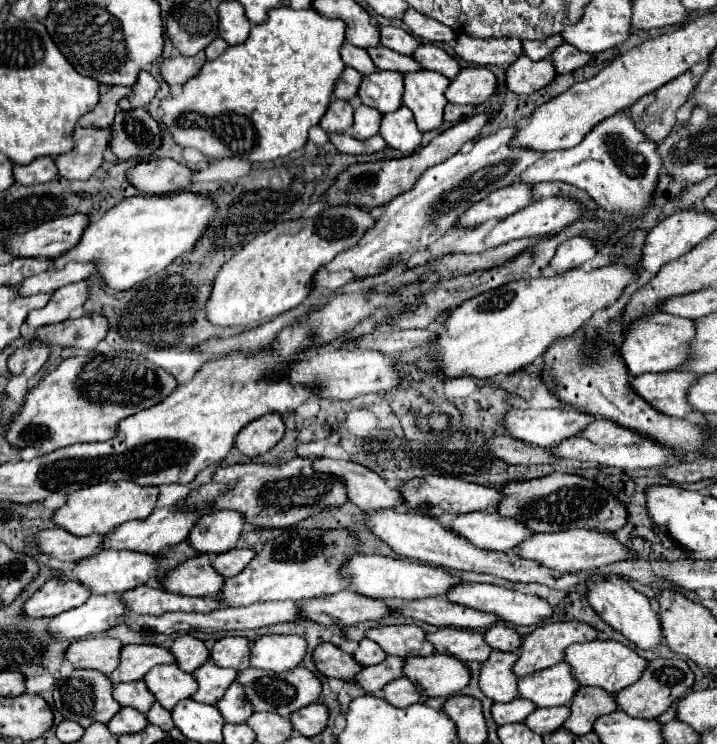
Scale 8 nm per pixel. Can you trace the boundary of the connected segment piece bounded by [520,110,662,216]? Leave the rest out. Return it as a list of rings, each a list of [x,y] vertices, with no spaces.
[[[620,110],[612,118],[594,126],[590,134],[584,136],[580,146],[568,150],[546,152],[540,160],[536,160],[520,180],[526,184],[538,184],[544,180],[562,180],[576,188],[582,188],[606,210],[622,210],[632,216],[640,216],[644,208],[650,206],[652,192],[660,174],[662,162],[658,154],[658,144],[648,142],[646,134],[640,134],[636,126],[632,126],[632,118]]]

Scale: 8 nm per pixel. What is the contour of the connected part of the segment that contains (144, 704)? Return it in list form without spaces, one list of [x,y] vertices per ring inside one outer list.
[[[142,680],[138,682],[128,682],[128,684],[118,684],[114,686],[114,698],[120,706],[130,706],[140,710],[142,714],[146,714],[150,710],[150,706],[154,704],[152,692],[146,688],[146,684]]]

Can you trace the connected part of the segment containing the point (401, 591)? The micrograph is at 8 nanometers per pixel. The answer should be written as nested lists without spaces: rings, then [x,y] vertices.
[[[380,554],[354,556],[346,564],[344,574],[352,578],[354,592],[368,598],[380,598],[380,600],[420,600],[430,596],[444,596],[452,586],[458,586],[462,582],[458,576],[452,576],[444,568],[412,562],[406,558],[380,556]]]

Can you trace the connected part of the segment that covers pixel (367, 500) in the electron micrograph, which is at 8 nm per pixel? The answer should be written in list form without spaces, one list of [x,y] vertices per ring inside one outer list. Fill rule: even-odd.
[[[316,458],[314,468],[318,472],[336,474],[348,486],[350,502],[362,510],[394,510],[400,506],[400,492],[390,488],[384,478],[360,464],[332,460],[332,458]]]

